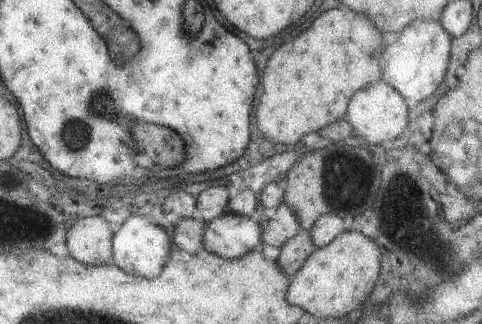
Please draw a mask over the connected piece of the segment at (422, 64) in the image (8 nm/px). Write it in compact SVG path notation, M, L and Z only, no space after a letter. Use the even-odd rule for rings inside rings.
M438 20L413 21L407 28L399 30L397 40L394 39L393 44L381 52L380 80L383 80L385 84L389 84L399 96L403 96L408 108L414 107L416 103L433 94L440 85L448 67L449 44L451 44L451 36L446 30L443 30L443 26L439 24Z

